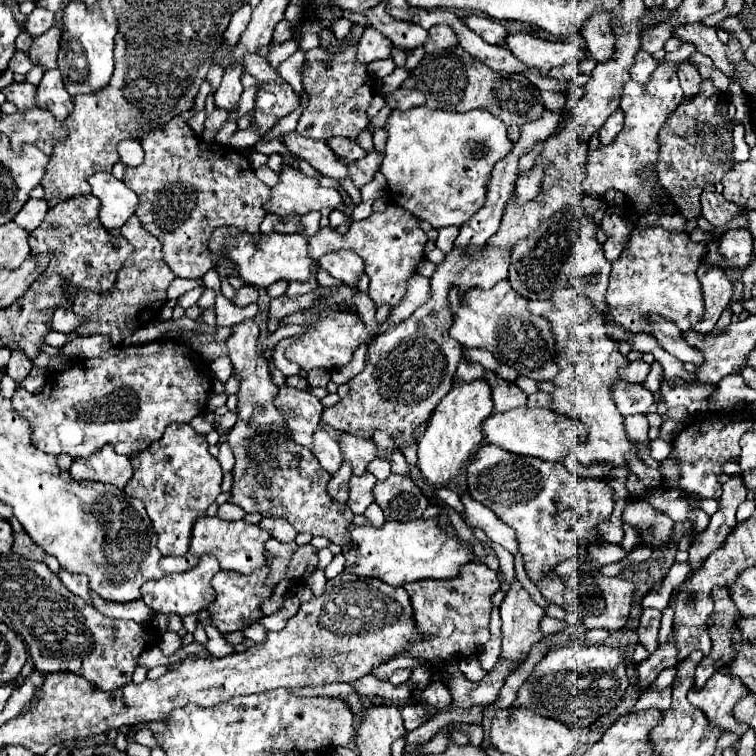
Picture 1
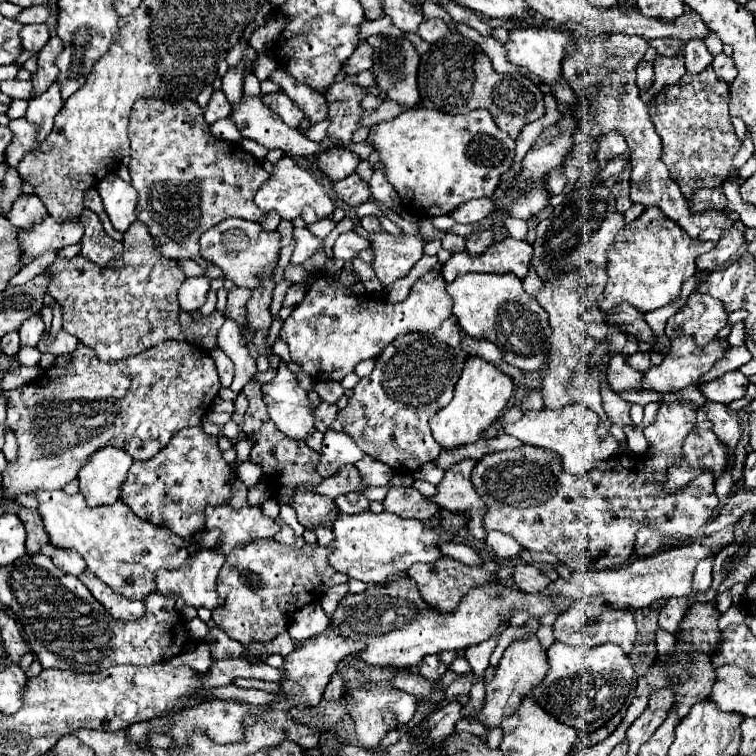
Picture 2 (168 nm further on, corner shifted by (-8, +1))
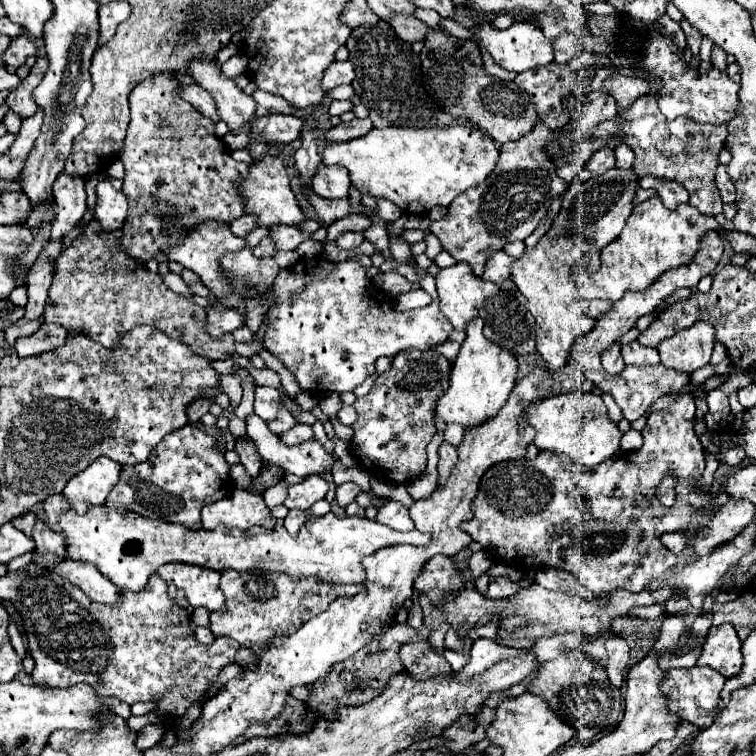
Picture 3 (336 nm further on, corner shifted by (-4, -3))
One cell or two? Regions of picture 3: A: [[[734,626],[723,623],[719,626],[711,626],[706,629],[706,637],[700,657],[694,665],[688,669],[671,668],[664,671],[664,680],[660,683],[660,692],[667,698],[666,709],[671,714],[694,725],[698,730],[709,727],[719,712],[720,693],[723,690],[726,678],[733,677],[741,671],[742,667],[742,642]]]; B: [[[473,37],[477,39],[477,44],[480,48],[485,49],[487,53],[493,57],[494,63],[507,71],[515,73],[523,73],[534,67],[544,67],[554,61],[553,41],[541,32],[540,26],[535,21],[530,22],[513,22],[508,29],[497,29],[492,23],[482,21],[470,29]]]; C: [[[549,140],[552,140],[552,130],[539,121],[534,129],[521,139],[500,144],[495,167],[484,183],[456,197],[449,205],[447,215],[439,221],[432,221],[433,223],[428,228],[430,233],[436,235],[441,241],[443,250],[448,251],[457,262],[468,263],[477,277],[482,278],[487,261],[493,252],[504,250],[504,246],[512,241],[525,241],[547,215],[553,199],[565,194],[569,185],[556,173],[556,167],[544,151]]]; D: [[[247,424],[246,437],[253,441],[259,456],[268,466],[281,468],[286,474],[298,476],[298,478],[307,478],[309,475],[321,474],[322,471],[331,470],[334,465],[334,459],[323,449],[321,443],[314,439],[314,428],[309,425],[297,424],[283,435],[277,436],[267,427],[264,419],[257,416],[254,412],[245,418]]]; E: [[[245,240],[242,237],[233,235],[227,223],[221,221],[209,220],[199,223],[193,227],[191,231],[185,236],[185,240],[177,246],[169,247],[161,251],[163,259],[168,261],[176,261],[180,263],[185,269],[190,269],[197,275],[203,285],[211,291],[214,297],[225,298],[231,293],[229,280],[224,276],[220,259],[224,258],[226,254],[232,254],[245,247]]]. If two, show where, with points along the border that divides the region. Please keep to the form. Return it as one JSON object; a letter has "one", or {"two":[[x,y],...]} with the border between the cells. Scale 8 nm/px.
{"A":{"two":[[696,665],[711,666],[726,677]]},"B":"one","C":"one","D":{"two":[[280,437],[287,445],[299,445],[313,439]]},"E":"one"}

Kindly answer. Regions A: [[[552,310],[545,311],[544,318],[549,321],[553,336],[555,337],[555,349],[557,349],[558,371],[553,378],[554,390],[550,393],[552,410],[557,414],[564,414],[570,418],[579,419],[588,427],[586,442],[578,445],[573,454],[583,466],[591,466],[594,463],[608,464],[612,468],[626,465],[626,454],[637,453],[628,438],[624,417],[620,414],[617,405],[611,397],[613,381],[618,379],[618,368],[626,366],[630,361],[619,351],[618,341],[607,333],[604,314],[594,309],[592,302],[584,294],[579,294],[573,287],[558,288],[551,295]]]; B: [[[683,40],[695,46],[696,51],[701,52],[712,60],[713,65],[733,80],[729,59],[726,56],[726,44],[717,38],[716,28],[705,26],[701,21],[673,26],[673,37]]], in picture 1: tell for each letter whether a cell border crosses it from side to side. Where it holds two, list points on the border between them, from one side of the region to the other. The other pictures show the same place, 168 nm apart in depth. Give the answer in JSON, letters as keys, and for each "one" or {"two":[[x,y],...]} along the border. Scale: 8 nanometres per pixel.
{"A":"one","B":"one"}

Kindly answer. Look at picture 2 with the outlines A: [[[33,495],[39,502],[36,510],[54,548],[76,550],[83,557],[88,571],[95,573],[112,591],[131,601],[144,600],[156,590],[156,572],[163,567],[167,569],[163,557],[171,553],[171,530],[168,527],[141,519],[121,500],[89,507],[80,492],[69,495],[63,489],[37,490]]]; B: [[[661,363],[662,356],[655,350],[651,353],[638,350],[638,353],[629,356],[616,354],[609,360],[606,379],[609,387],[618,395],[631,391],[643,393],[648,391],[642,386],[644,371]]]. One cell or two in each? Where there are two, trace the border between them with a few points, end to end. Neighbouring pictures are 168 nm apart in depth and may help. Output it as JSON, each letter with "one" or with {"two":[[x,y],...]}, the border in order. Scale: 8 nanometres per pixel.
{"A":"one","B":{"two":[[626,356],[625,361],[642,375]]}}

